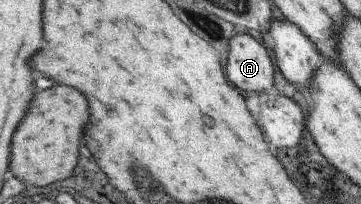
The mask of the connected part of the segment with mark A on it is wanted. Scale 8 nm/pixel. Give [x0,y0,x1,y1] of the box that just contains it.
[224,32,272,93]

